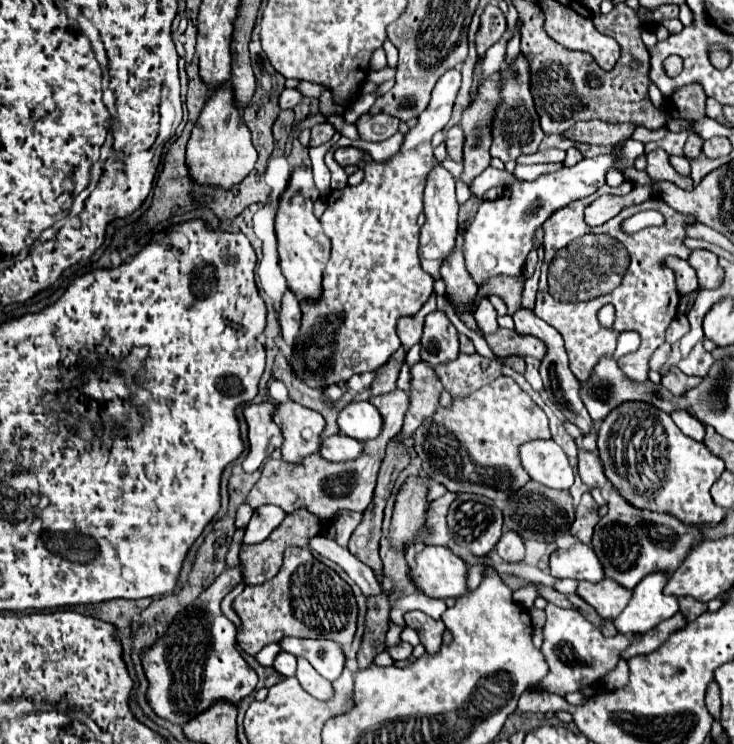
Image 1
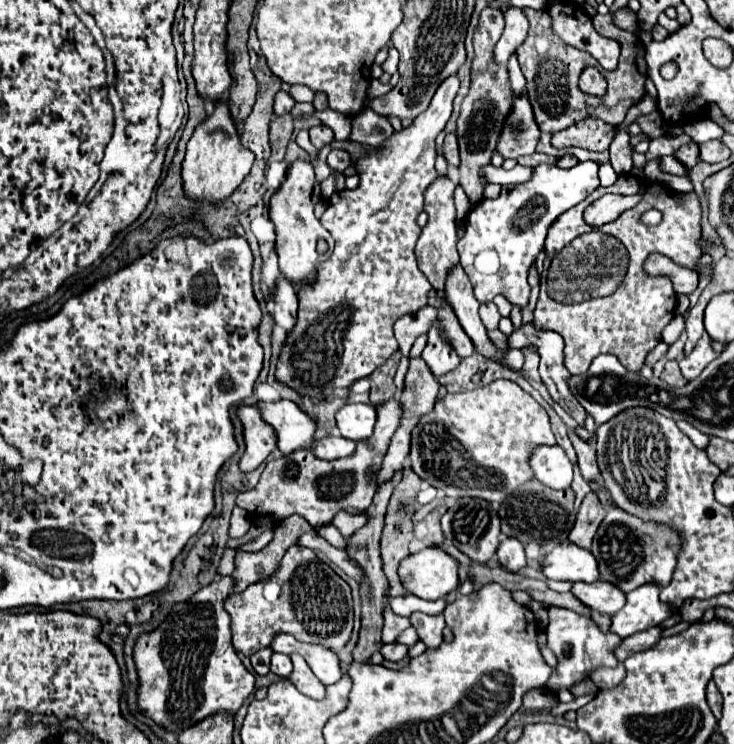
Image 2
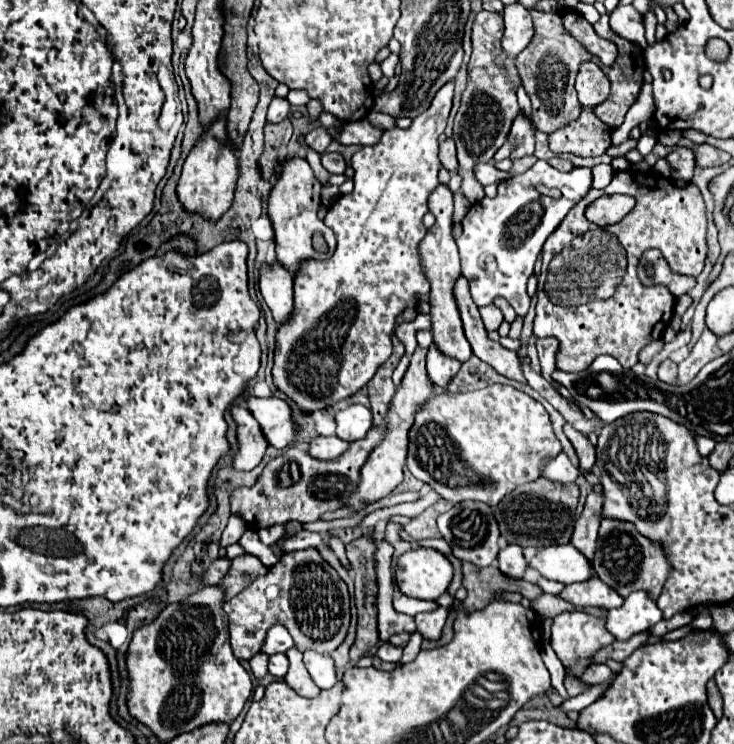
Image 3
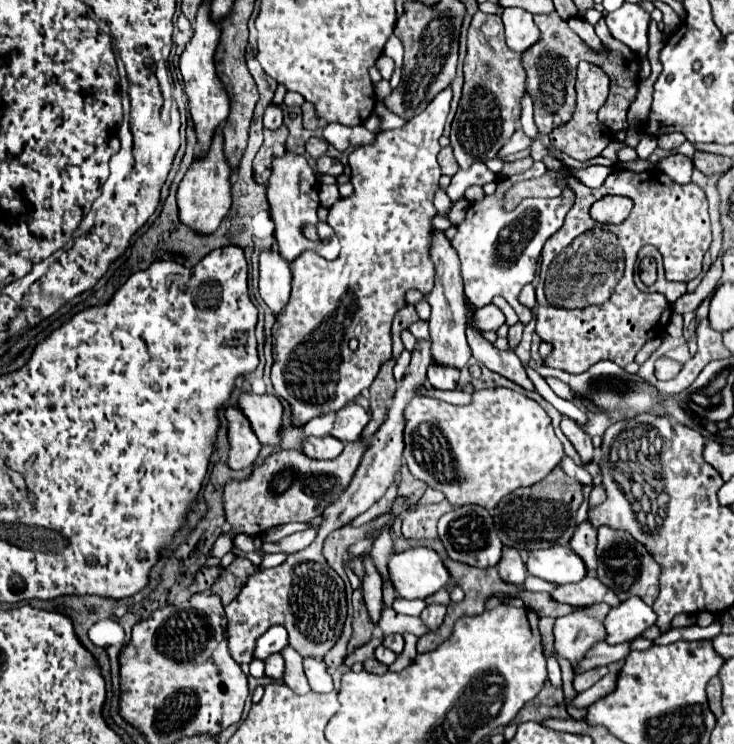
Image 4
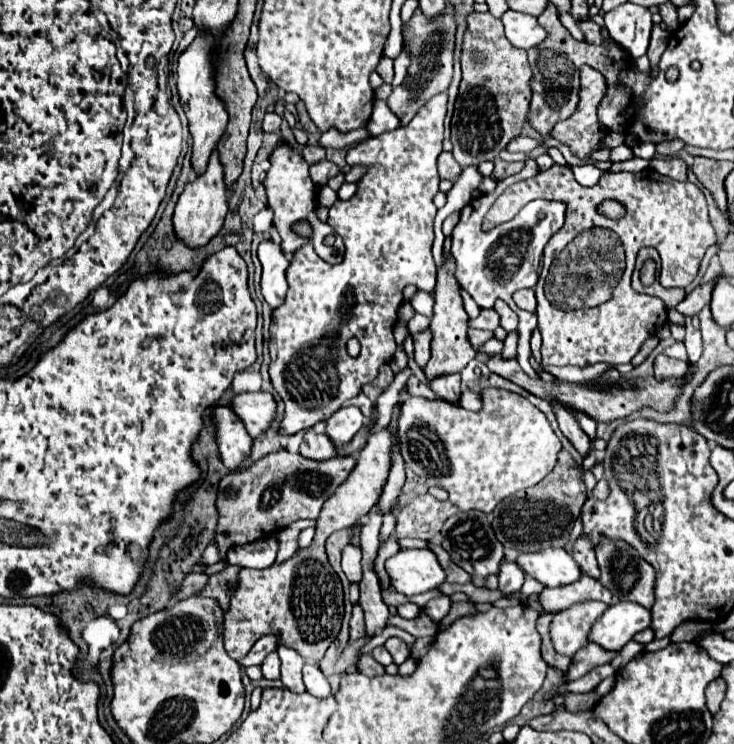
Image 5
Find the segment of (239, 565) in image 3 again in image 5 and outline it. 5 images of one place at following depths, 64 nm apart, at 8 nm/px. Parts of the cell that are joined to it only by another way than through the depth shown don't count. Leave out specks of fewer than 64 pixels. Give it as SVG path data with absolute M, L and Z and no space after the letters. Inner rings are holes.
M226 566L222 572L210 576L210 580L208 580L206 588L200 592L200 596L216 598L218 604L222 606L222 610L226 612L228 602L232 598L232 592L238 586L238 572L240 570L242 570L240 566Z

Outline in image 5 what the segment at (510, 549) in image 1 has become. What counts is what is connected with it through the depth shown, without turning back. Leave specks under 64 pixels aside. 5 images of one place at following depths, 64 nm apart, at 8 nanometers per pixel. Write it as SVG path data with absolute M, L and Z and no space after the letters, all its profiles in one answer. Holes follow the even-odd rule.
M504 560L500 564L500 572L498 572L498 578L500 578L500 592L504 594L512 594L512 592L518 592L524 584L524 572L522 568L518 566L516 560Z

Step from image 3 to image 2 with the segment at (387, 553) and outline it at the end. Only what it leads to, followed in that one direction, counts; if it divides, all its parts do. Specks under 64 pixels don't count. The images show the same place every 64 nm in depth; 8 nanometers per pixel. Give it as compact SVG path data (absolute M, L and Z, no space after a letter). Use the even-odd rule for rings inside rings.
M390 606L384 608L384 630L382 630L382 640L384 640L384 644L396 642L398 634L404 632L408 626L410 626L410 622L408 622L406 618L400 618L400 616L392 614Z

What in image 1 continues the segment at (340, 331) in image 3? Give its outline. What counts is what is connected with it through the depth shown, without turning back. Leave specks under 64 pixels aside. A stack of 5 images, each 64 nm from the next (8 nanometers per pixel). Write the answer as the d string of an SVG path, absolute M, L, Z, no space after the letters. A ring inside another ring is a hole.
M456 68L446 70L434 90L428 108L420 114L416 128L412 128L404 136L404 144L396 156L392 156L384 164L366 164L364 166L364 180L358 186L346 186L342 190L332 190L326 200L326 212L320 218L324 234L332 242L332 256L324 268L324 282L322 282L322 300L318 304L302 302L302 326L298 336L298 346L292 356L292 368L294 372L310 386L310 388L322 388L322 382L326 386L340 384L342 380L350 380L352 374L364 374L370 370L380 368L398 348L400 338L396 334L396 322L402 316L416 314L422 304L428 300L434 278L428 276L428 272L422 270L418 260L418 216L422 214L422 192L424 192L424 180L434 166L434 154L430 140L436 132L440 132L452 114L452 106L456 100L456 94L460 90L462 74Z

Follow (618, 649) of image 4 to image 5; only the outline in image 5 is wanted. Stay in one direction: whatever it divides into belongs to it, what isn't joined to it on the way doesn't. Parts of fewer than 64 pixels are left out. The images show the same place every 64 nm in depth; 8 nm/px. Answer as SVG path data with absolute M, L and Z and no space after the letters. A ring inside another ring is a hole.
M590 642L586 648L582 648L582 652L578 652L578 656L572 658L570 670L568 670L568 680L576 680L582 678L584 674L588 674L592 668L602 666L602 664L610 664L612 658L616 658L620 652L610 652L594 642Z

